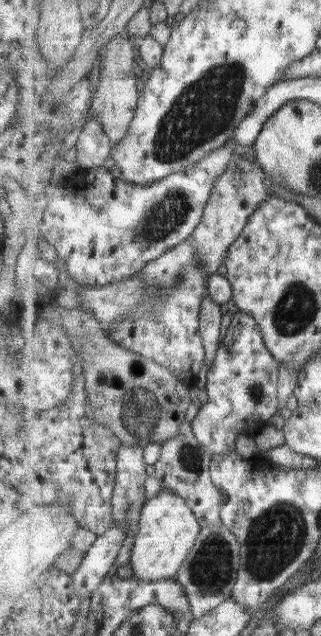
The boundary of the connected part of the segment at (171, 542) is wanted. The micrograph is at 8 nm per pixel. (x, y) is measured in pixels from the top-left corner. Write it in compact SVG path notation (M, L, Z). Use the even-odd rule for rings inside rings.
M166 488L145 505L141 520L141 533L135 542L132 567L134 576L148 581L178 577L191 557L204 527L198 514L182 494Z

